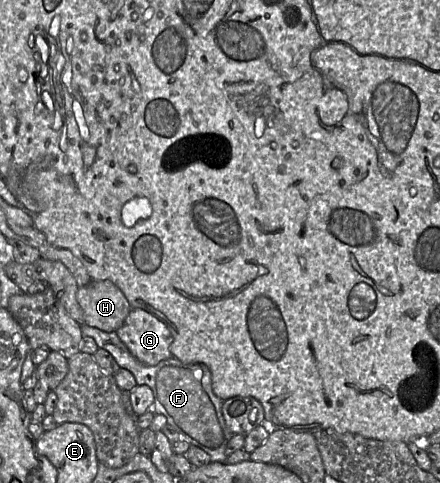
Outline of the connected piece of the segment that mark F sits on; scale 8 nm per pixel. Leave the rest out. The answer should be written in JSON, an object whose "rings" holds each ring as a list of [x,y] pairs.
{"rings":[[[81,325],[83,336],[90,336],[97,346],[108,351],[120,368],[130,371],[136,385],[147,385],[153,392],[153,409],[155,414],[166,417],[167,423],[180,435],[180,439],[209,454],[211,462],[225,463],[226,447],[233,436],[222,414],[223,401],[212,390],[211,372],[206,365],[182,363],[175,357],[147,366],[139,362],[120,340],[116,332],[104,332],[98,328]]]}

